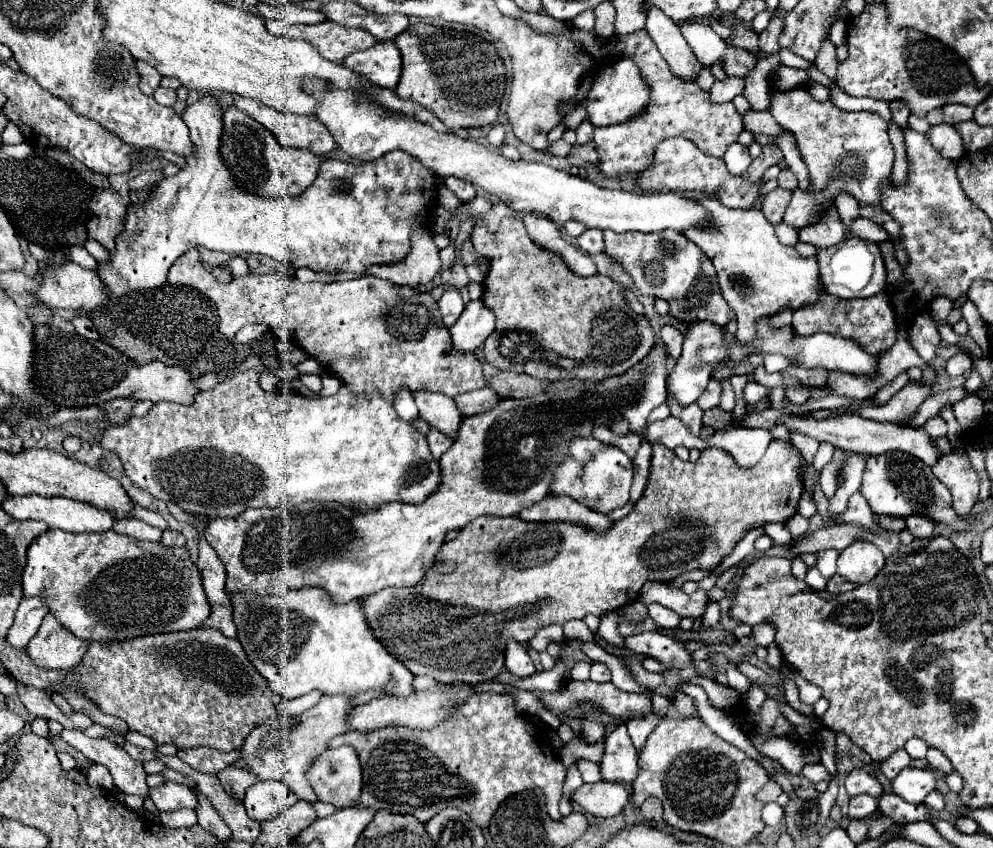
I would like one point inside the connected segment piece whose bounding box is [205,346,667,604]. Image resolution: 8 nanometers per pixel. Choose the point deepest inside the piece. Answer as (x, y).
(502, 463)

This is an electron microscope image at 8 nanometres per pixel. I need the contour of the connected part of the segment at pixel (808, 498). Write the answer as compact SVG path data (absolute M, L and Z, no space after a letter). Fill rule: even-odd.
M803 492L801 500L799 500L799 508L797 508L797 512L801 512L801 514L807 516L807 518L819 512L819 510L817 510L817 504L815 504L815 500L813 500L813 496L811 496L809 492Z

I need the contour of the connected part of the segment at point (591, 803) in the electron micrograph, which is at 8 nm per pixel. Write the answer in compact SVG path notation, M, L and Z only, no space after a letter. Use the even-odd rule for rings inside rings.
M601 780L593 784L583 784L581 788L577 788L571 794L571 802L591 816L611 818L621 814L621 810L629 802L629 792L619 782Z

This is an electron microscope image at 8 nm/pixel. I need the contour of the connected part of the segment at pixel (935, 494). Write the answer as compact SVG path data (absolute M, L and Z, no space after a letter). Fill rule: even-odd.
M905 452L869 456L867 468L863 474L861 494L865 496L869 508L875 514L885 514L885 516L895 516L895 518L907 518L913 514L927 516L937 524L947 524L961 532L967 532L977 524L975 518L963 518L963 516L955 514L955 510L951 506L951 492L947 490L947 486L941 484L933 476L929 466L925 466L921 460L917 460L915 456L909 456Z

